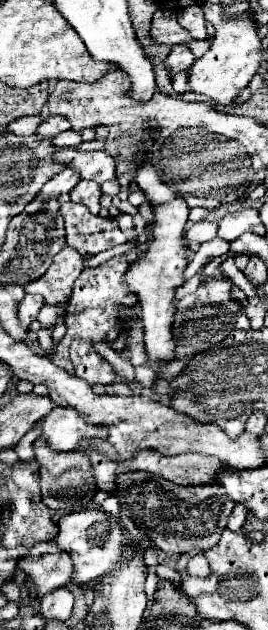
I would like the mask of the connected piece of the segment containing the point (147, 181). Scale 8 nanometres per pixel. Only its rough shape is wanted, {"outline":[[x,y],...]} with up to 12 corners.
{"outline":[[145,159],[155,217],[123,279],[143,307],[149,361],[175,357],[175,289],[189,265],[189,207]]}

